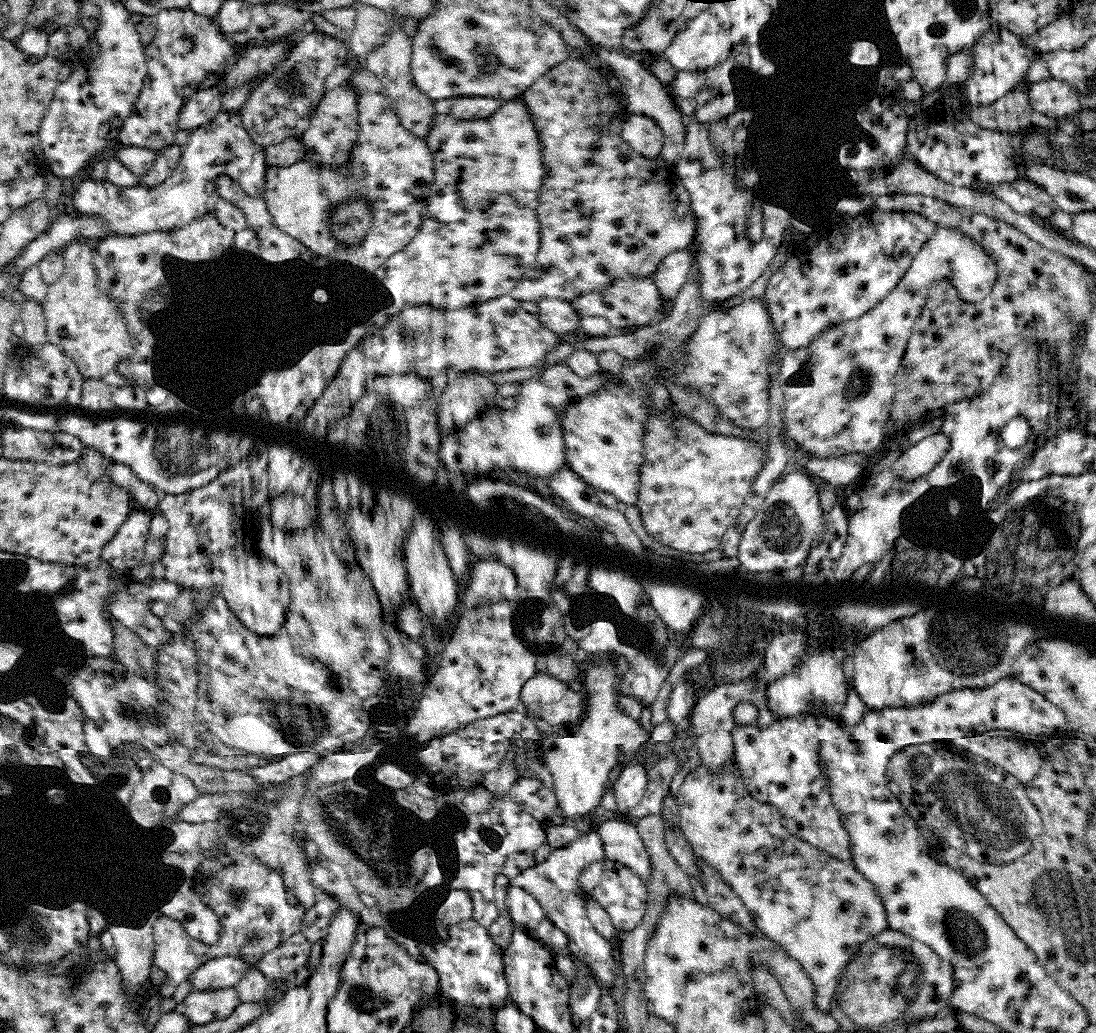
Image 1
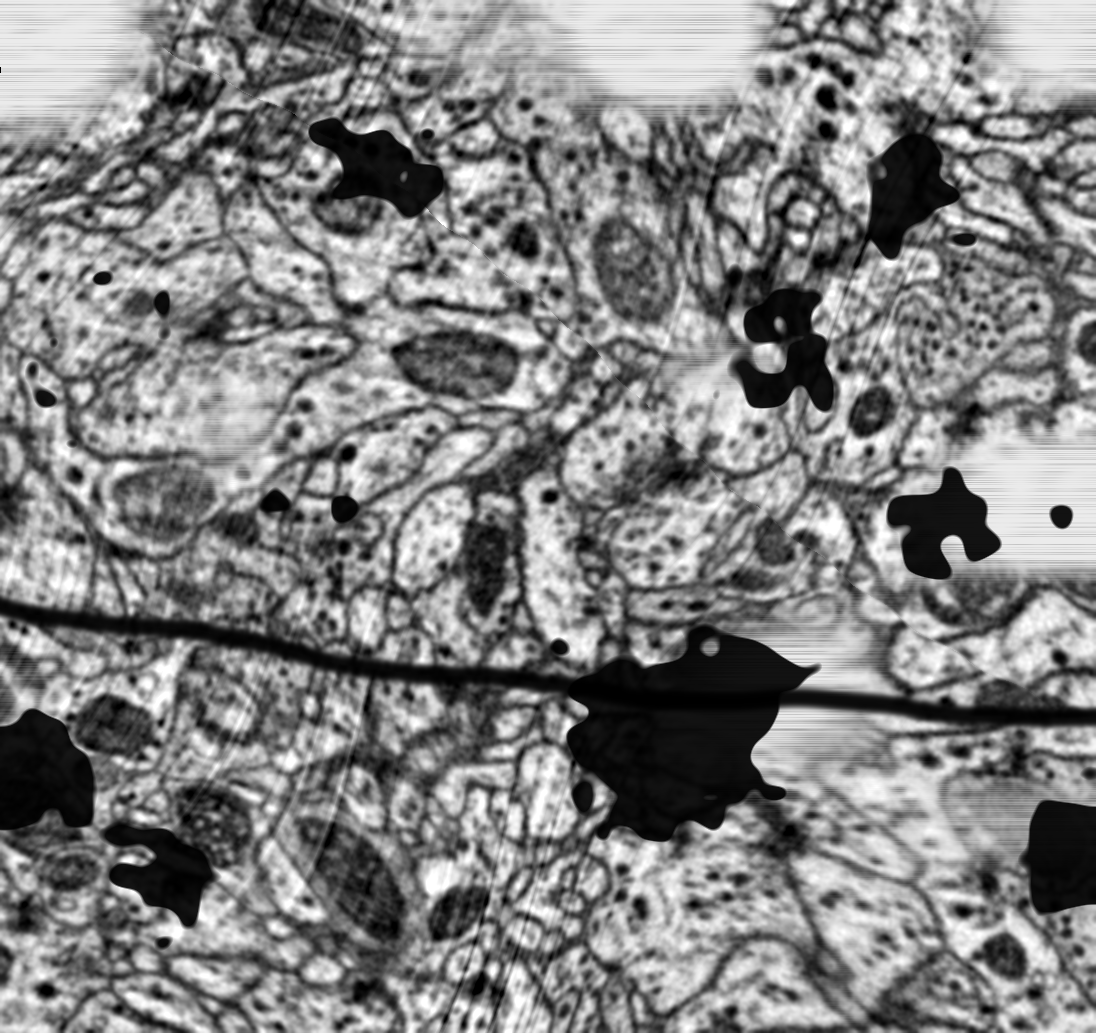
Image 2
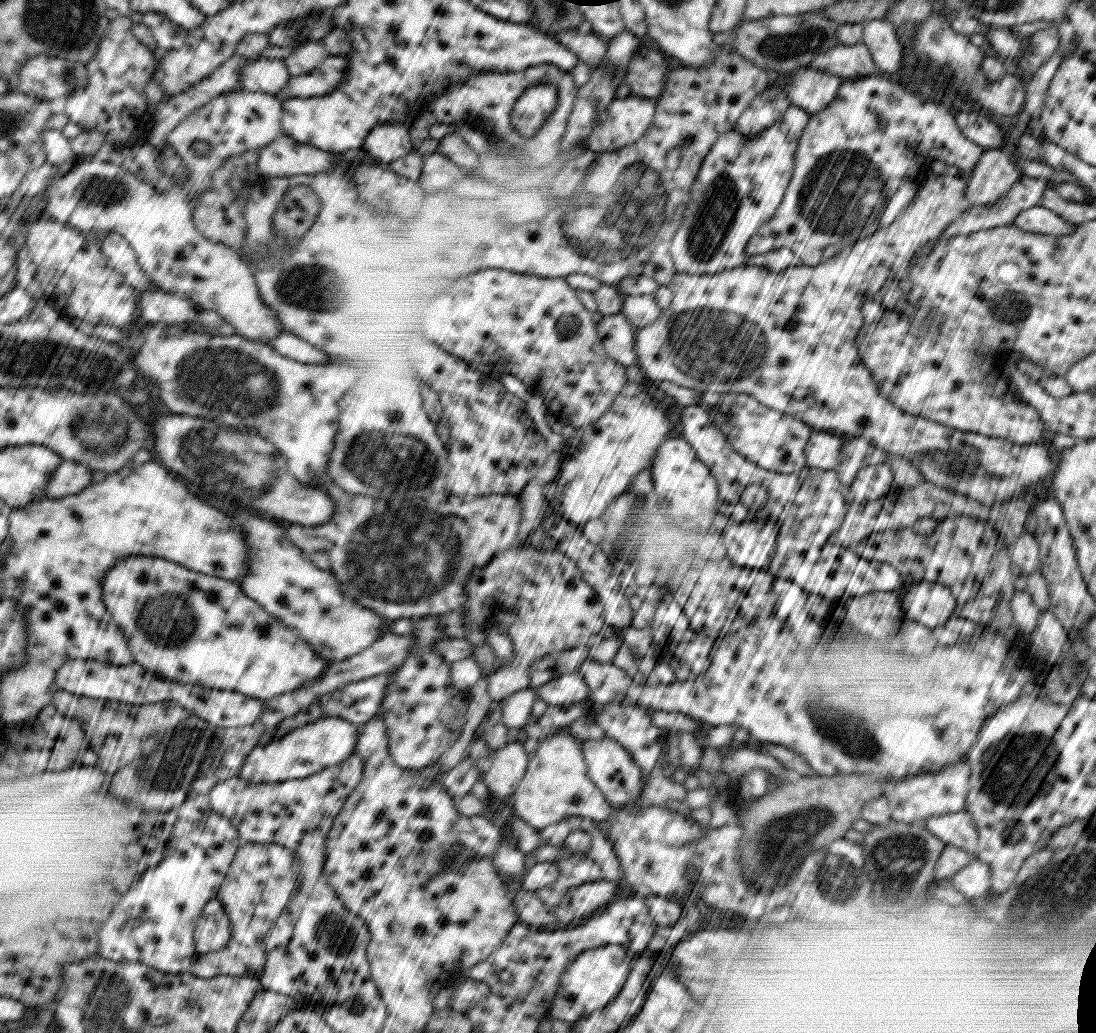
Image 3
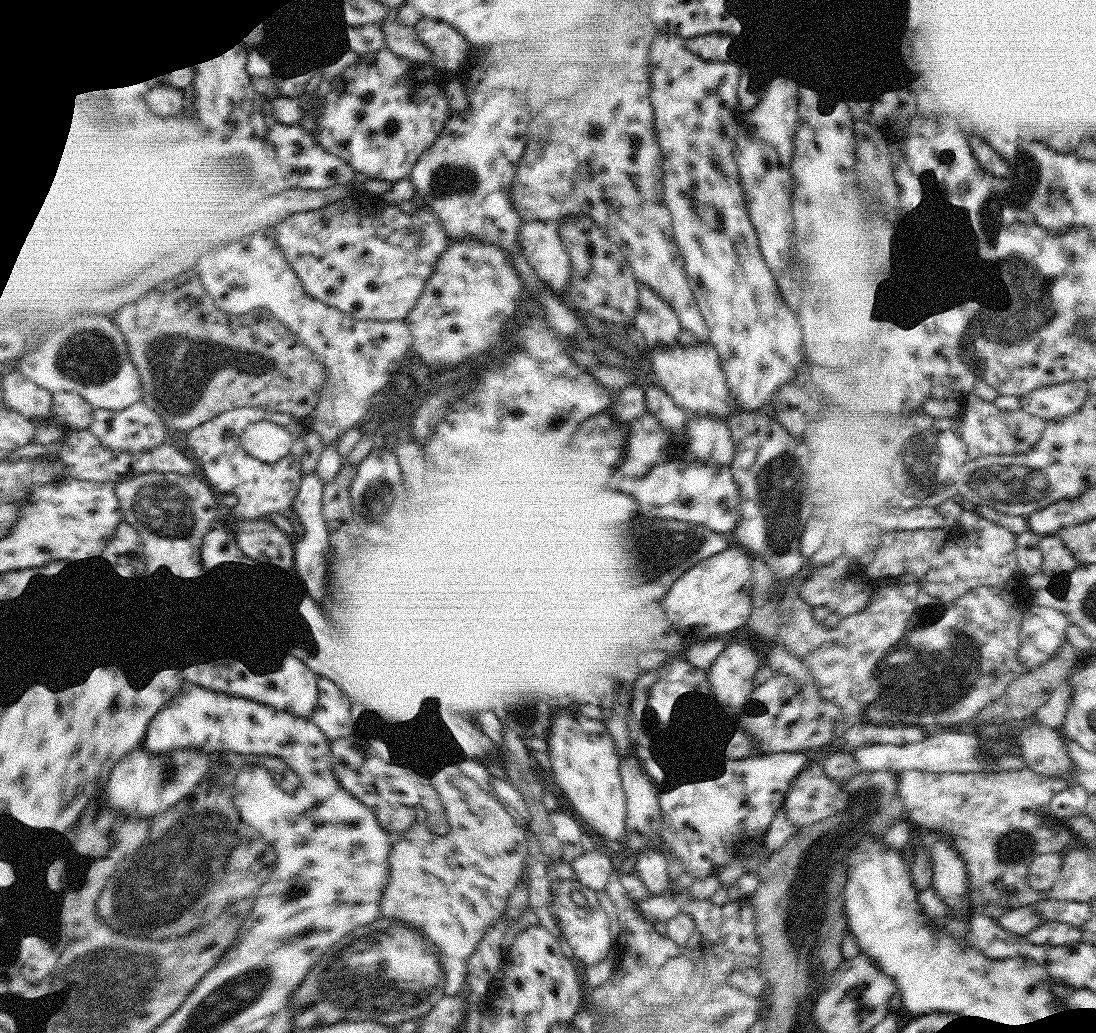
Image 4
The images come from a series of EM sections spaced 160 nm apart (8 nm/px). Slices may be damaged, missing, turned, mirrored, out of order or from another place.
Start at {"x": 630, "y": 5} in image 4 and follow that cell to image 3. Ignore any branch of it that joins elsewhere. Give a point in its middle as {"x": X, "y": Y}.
{"x": 622, "y": 221}

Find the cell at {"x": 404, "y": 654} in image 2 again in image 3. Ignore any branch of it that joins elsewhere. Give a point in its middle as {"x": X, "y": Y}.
{"x": 720, "y": 599}

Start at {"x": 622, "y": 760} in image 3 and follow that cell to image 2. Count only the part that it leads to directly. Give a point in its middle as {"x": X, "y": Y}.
{"x": 507, "y": 813}

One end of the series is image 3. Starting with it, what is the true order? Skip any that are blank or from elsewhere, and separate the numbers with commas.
3, 2, 1, 4

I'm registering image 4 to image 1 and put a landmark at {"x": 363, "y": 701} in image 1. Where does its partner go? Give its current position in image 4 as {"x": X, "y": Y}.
{"x": 840, "y": 713}

